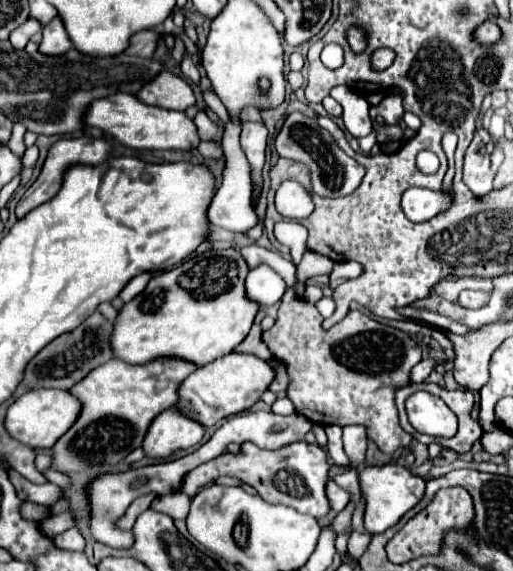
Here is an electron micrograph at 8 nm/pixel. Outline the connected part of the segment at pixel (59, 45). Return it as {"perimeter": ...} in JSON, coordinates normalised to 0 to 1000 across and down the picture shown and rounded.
{"perimeter":[[[111,28],[96,46],[84,49],[84,70],[76,77],[76,91],[96,98],[119,98],[119,95],[131,95],[138,84],[142,77],[123,49],[123,39]]]}

